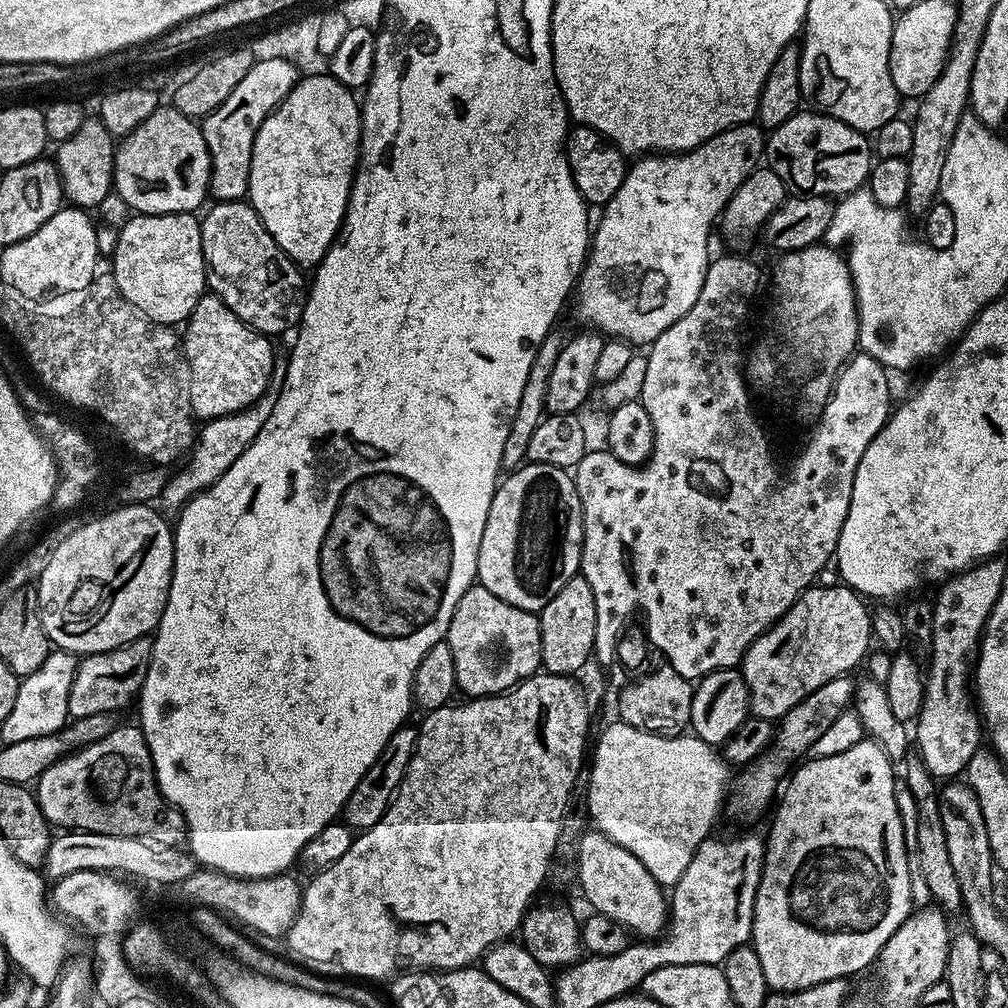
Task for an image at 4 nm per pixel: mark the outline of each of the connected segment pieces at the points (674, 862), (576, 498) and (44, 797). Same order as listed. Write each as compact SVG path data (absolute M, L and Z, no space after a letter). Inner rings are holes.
M619 726L620 728L608 728L596 740L596 749L590 752L590 768L592 772L587 773L588 777L588 806L590 809L590 820L599 831L604 832L610 839L618 841L630 854L640 857L642 866L654 874L654 878L661 882L675 882L680 877L680 872L686 870L688 857L696 852L696 847L706 839L706 834L712 828L712 816L720 812L720 799L728 788L729 765L721 758L721 755L714 751L713 745L704 743L694 734L688 736L672 736L676 734L650 734L646 729Z
M528 462L509 471L499 481L490 502L486 530L482 530L482 542L478 546L476 580L479 587L490 590L490 594L502 598L502 602L510 602L510 606L539 614L546 602L550 602L550 598L554 598L554 594L558 594L558 590L562 590L562 586L580 572L580 552L583 548L584 511L575 479L558 466Z
M136 726L113 727L110 734L94 743L61 756L35 781L34 791L49 825L60 830L147 836L177 846L185 843L188 834L180 809L165 800L156 784L148 743Z

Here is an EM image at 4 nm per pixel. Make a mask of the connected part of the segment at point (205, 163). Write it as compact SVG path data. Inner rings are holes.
M161 106L129 134L119 141L112 171L114 192L122 197L133 213L161 216L175 212L197 211L196 207L209 199L208 183L212 177L212 159L206 146L204 129L193 117L171 106Z

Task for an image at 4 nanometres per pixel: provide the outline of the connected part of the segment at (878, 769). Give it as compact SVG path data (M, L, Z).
M863 738L852 749L845 750L840 754L806 760L805 764L793 774L792 781L789 784L787 781L783 785L782 795L775 805L775 808L777 807L776 817L772 820L772 829L766 832L764 869L760 875L760 885L754 906L751 943L755 945L754 949L758 954L766 982L772 992L806 990L827 980L852 978L855 972L860 972L863 968L871 969L880 955L882 946L886 946L886 942L894 934L894 930L898 930L898 926L902 926L904 919L911 916L914 911L902 818L899 817L898 805L895 802L898 772L897 769L896 772L892 769L894 761L884 752L883 746L871 738Z

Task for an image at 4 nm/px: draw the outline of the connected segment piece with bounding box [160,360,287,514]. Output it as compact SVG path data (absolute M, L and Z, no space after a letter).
M282 360L273 365L269 389L251 407L244 408L232 415L220 416L217 419L207 421L199 429L196 443L193 444L186 462L188 464L180 472L174 472L163 489L160 504L163 504L165 513L179 513L193 496L217 481L245 452L248 444L257 436L258 430L265 425L275 402L277 402L277 391L284 383L286 365L287 363Z

